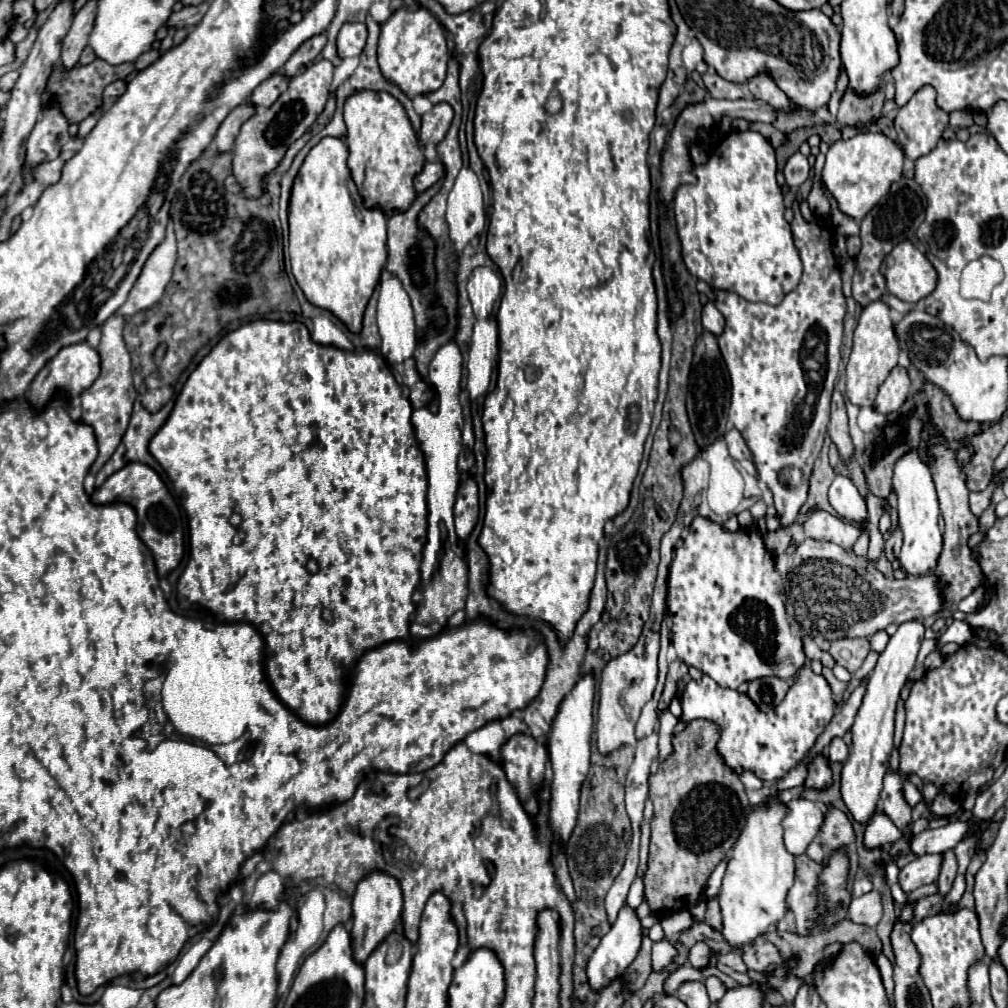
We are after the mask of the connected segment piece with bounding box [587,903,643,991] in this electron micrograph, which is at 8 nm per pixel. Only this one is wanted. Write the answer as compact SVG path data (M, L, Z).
M625 903L617 915L617 921L611 925L611 931L601 939L589 959L587 977L593 991L601 991L609 979L615 979L629 967L641 947L641 937L641 921L637 911Z

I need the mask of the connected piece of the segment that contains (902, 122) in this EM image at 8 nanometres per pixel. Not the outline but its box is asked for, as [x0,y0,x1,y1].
[895,85,949,161]

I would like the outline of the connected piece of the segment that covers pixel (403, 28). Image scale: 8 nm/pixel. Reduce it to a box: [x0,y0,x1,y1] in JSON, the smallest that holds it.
[379,9,447,99]

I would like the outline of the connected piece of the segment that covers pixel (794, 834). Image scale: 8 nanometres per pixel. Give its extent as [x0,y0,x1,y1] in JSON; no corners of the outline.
[783,799,825,855]

